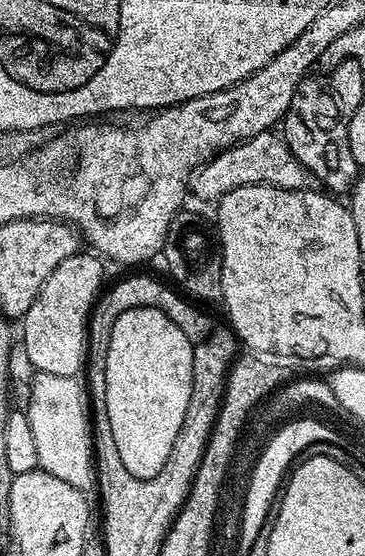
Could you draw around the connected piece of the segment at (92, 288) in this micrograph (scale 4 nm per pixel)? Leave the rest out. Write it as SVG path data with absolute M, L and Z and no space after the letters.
M77 252L62 260L62 264L58 264L58 268L54 268L54 272L46 276L46 284L42 284L34 304L30 304L30 308L24 313L22 345L26 348L26 356L30 356L30 364L34 364L39 373L74 378L85 369L88 316L102 290L100 281L104 278L105 263L95 253L84 253Z

